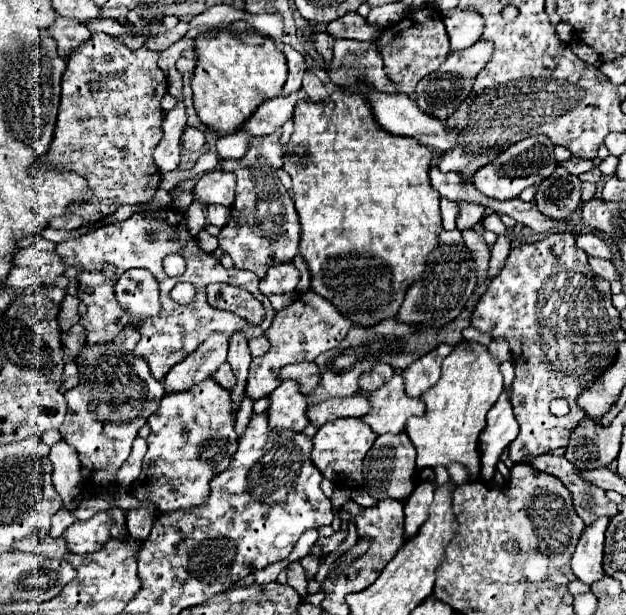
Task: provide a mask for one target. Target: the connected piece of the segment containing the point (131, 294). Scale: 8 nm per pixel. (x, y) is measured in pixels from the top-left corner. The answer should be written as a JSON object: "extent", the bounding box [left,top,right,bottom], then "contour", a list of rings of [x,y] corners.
{"extent":[115,268,161,318],"contour":[[[141,268],[125,272],[117,280],[115,292],[117,292],[117,302],[133,318],[157,316],[157,312],[161,308],[157,280],[153,280],[151,272],[145,272]]]}

